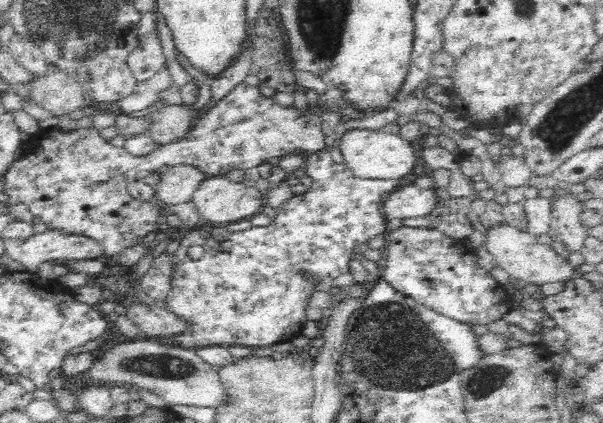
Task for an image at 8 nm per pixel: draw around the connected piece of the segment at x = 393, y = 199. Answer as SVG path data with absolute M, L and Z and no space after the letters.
M420 184L399 188L387 196L382 211L387 218L408 220L426 218L439 201L436 191L424 189Z

